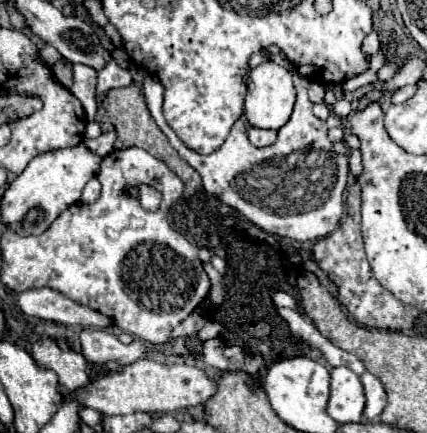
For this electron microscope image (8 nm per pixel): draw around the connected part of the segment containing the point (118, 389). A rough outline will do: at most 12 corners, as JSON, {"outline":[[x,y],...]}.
{"outline":[[136,360],[74,396],[104,416],[204,406],[218,390],[188,364]]}

